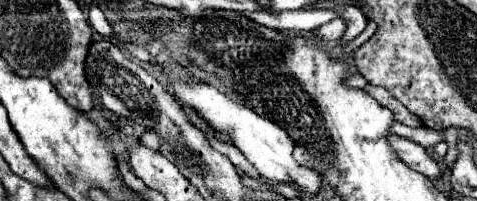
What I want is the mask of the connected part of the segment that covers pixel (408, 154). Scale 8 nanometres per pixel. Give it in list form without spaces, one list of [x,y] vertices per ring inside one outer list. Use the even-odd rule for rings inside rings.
[[[401,136],[393,138],[393,148],[397,148],[397,156],[401,156],[401,160],[405,160],[405,164],[409,164],[413,170],[425,174],[427,178],[439,178],[443,174],[443,168],[439,166],[439,162],[419,144],[405,140]]]

